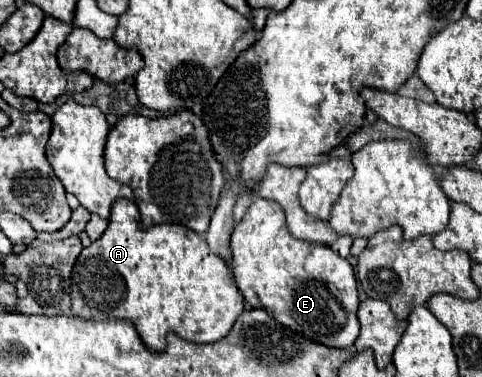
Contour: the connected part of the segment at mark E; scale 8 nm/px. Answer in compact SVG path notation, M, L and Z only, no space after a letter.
M258 197L248 207L242 221L236 225L236 229L232 233L230 251L232 251L232 273L236 279L236 285L238 285L240 293L244 295L244 299L252 307L272 313L272 317L278 323L290 327L292 331L296 331L316 343L322 343L328 347L338 347L338 349L346 349L346 347L354 345L354 341L360 333L360 323L356 319L360 301L358 301L358 287L356 287L356 277L354 277L352 265L326 245L308 243L308 241L300 241L300 239L292 237L286 227L284 211L278 203Z

